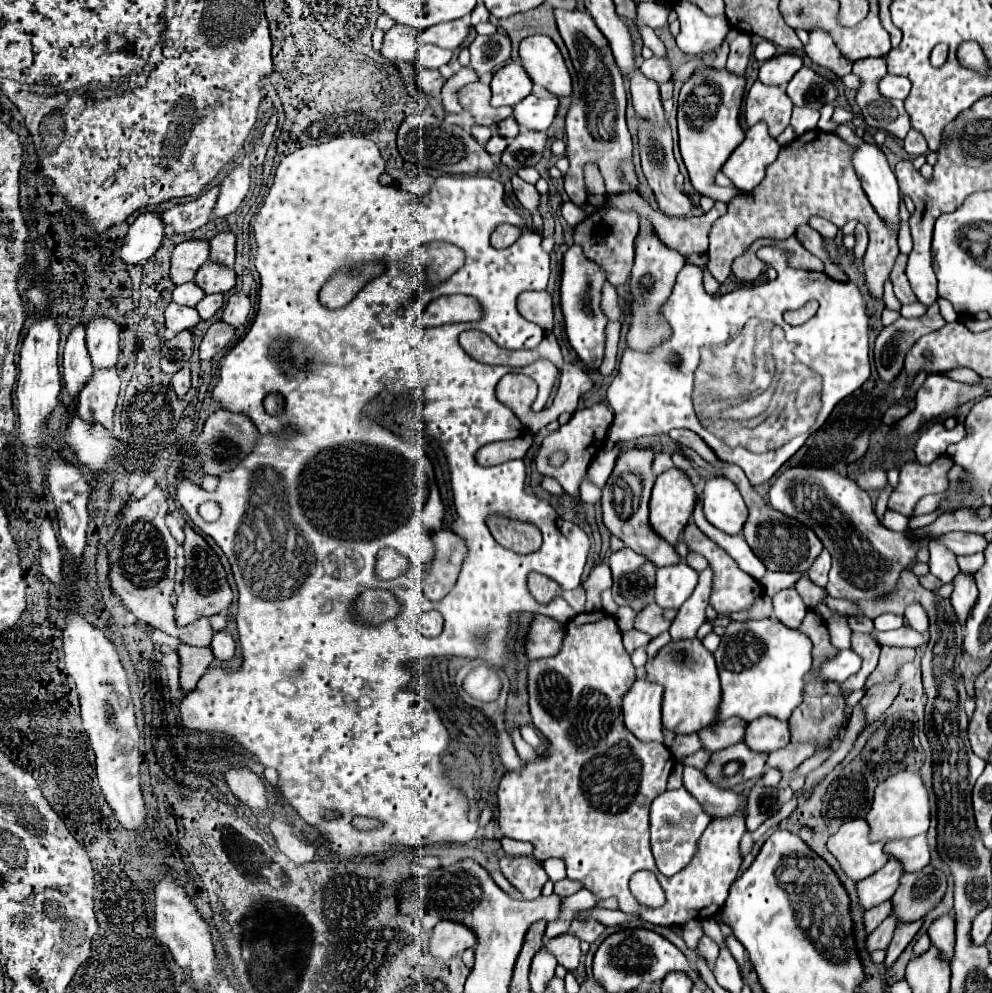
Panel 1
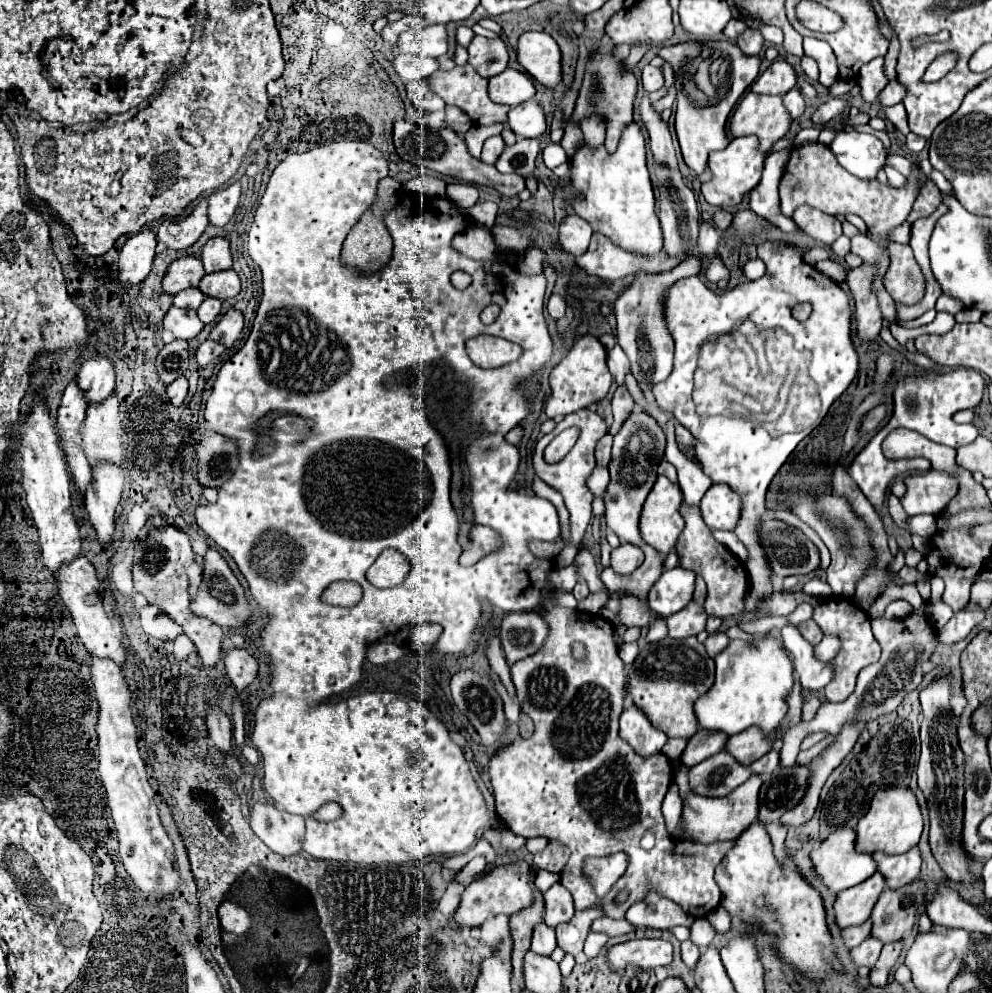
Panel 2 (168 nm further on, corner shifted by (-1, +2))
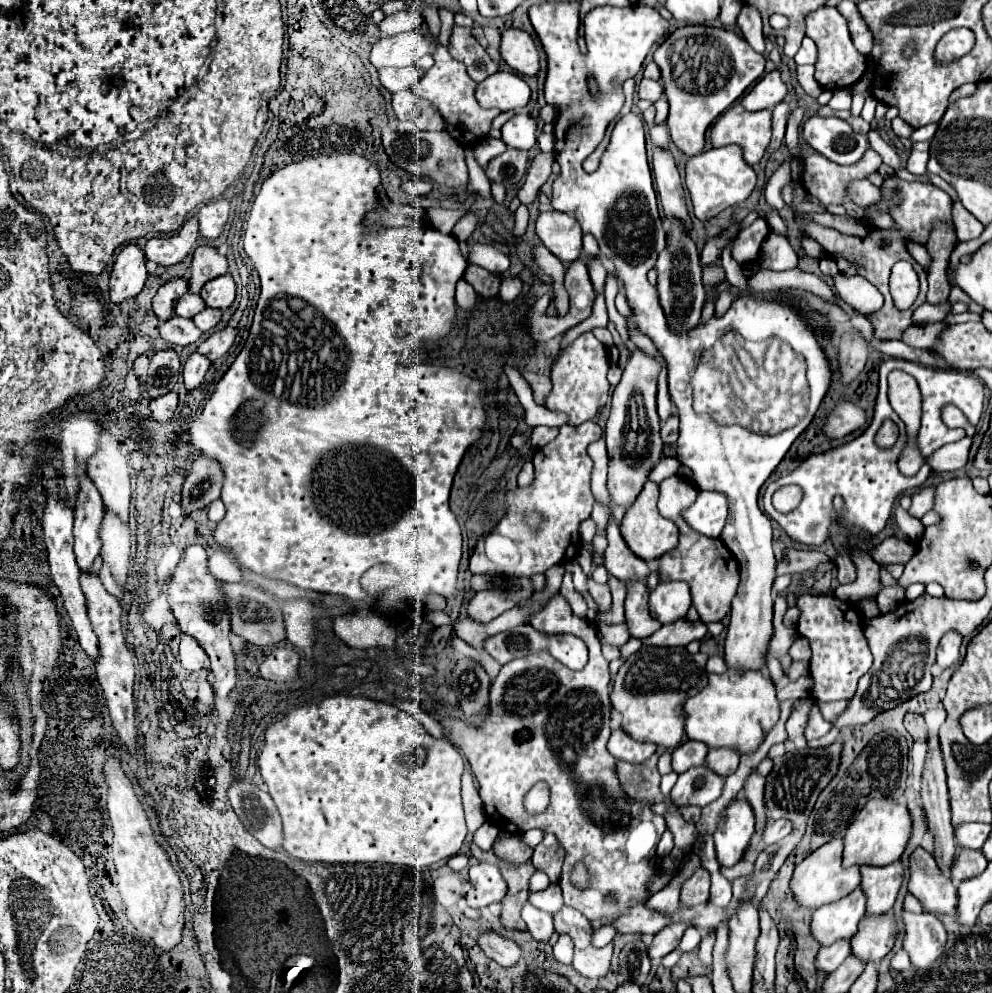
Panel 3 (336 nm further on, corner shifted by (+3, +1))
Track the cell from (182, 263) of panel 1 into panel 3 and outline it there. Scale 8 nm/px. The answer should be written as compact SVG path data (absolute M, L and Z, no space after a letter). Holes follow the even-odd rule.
M183 278L169 280L167 284L163 284L163 286L157 290L157 294L155 294L155 298L153 298L153 312L155 312L155 316L159 318L159 322L165 322L165 320L169 320L169 318L175 314L173 308L175 308L175 304L177 304L177 300L179 300L187 290L189 290L189 286L187 286L187 280L183 280Z

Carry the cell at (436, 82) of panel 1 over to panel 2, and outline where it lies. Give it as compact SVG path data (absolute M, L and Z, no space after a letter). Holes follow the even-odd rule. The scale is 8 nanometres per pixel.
M413 81L407 85L407 97L411 99L411 103L421 111L421 113L431 113L431 111L439 111L445 107L445 101L437 95L433 95L429 81Z

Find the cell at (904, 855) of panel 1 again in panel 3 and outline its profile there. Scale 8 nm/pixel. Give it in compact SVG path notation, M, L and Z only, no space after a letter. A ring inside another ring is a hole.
M901 862L889 866L861 866L861 890L867 894L867 914L887 914L903 882Z

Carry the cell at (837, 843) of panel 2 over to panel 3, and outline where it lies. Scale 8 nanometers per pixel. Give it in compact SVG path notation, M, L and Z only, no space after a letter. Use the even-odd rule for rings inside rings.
M835 838L827 844L823 844L821 848L817 848L815 852L811 852L801 864L797 864L793 878L791 878L791 892L793 898L799 906L809 908L809 910L817 910L823 904L831 904L837 902L845 896L849 896L861 882L861 874L857 866L851 868L843 868L841 866L841 852L843 852L843 840Z

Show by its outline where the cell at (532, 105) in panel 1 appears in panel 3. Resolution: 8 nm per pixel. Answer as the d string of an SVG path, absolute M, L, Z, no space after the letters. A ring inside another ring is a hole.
M517 114L501 128L501 140L509 148L531 150L537 144L537 120L529 114Z

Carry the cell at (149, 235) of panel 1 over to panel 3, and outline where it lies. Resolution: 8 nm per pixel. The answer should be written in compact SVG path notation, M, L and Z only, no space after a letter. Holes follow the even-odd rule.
M135 244L123 246L119 252L111 278L109 278L109 298L113 304L121 304L129 298L135 298L147 280L147 270L145 270L145 256L143 250Z

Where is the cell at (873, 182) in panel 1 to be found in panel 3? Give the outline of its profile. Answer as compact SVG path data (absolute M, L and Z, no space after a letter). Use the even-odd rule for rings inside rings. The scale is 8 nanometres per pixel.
M811 116L803 124L803 140L825 158L837 164L855 164L869 148L867 136L857 134L849 122L839 118Z

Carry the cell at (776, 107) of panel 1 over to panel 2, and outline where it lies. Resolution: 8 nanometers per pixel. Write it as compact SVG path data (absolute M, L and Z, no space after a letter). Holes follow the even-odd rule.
M749 91L731 117L733 137L757 135L761 151L769 153L771 145L785 137L793 119L785 111L781 95L757 95Z

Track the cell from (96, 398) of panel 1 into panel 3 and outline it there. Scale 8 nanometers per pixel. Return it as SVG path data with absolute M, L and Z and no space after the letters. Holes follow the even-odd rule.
M101 432L99 448L89 460L89 478L103 498L103 508L117 514L125 524L129 522L129 470L127 458L119 450L119 442L109 434Z

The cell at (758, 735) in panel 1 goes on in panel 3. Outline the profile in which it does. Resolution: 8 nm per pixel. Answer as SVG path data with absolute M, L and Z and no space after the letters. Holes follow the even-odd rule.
M713 748L705 758L705 766L713 768L713 772L725 778L737 770L737 764L739 754L733 748Z

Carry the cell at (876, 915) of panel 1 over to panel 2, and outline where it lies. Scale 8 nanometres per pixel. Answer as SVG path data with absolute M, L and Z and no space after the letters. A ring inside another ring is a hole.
M867 919L867 921L861 923L861 925L853 925L853 927L843 929L843 941L845 941L845 945L847 945L849 949L853 949L853 947L857 947L859 943L863 943L863 941L871 935L871 925L873 925L873 921Z

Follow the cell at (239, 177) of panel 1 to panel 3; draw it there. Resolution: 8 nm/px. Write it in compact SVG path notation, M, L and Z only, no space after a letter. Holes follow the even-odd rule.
M225 198L213 200L209 204L205 204L199 214L199 234L205 240L215 240L221 236L225 224L227 224L227 214L229 214L229 202Z

